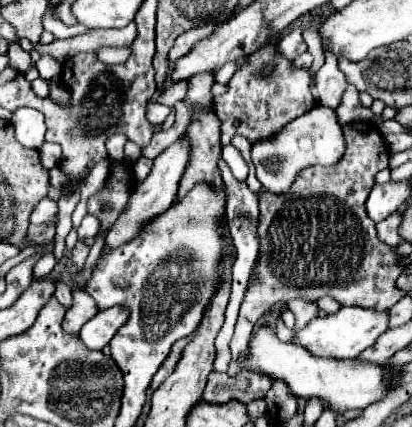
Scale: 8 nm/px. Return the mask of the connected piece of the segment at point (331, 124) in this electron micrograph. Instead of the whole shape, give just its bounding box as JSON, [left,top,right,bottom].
[252,106,344,194]

